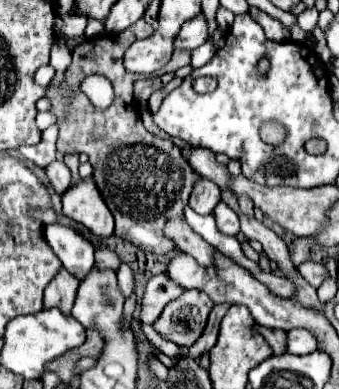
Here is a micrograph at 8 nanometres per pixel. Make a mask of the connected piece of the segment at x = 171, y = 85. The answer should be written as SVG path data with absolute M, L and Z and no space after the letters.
M173 78L164 88L160 88L160 90L156 90L152 96L150 96L150 100L148 100L148 108L150 108L150 112L154 114L154 112L158 112L160 110L160 106L162 106L162 100L174 90L174 88L178 88L182 83L182 79Z

